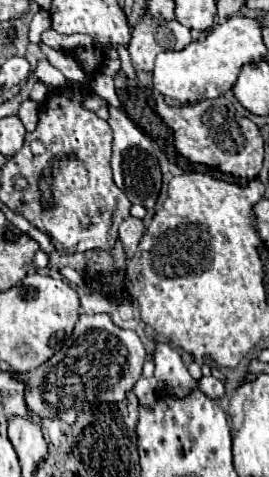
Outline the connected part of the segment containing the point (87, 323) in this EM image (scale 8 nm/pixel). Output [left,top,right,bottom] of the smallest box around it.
[16,313,146,425]

